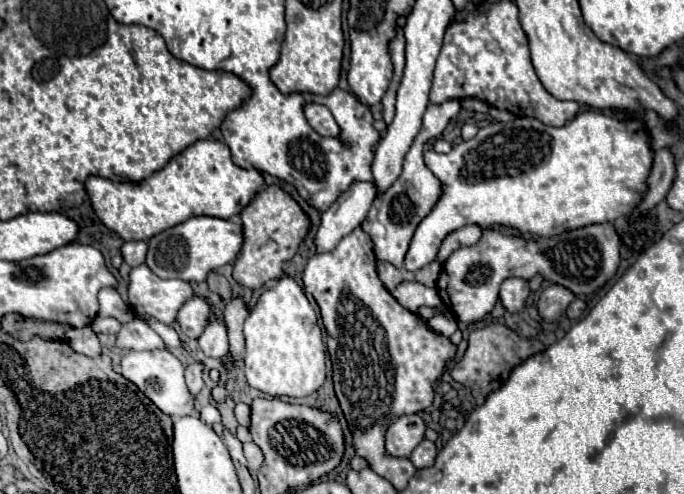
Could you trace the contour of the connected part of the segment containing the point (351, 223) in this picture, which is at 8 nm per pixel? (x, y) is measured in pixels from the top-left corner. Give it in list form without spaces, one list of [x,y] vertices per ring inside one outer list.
[[[359,181],[357,185],[351,185],[325,213],[321,213],[321,223],[313,237],[317,253],[333,251],[345,235],[361,225],[375,197],[377,189],[373,189],[373,183]]]

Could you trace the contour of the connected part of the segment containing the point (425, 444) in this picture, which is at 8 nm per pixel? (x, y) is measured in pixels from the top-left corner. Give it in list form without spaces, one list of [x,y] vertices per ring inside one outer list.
[[[423,439],[423,441],[415,447],[415,451],[411,453],[409,459],[411,459],[411,463],[413,463],[417,469],[425,469],[425,467],[431,467],[431,465],[433,465],[435,455],[437,455],[435,443]]]

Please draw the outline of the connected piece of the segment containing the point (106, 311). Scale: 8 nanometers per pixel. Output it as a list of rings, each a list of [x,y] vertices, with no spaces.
[[[103,287],[99,291],[99,317],[115,317],[117,321],[125,323],[133,319],[133,313],[129,313],[127,303],[119,297],[119,293],[113,287]]]

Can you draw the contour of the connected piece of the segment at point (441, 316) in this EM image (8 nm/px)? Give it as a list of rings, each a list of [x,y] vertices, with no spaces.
[[[437,311],[437,313],[431,317],[431,321],[427,321],[427,325],[429,325],[431,331],[435,331],[435,333],[439,333],[439,335],[443,335],[443,337],[451,337],[451,335],[457,331],[457,321],[455,321],[455,317],[453,317],[451,313],[447,313],[447,311]]]

